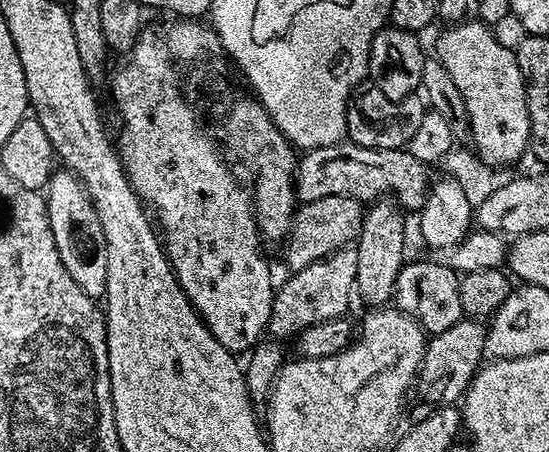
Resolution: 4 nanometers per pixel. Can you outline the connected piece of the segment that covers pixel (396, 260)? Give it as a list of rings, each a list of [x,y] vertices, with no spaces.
[[[380,200],[367,207],[360,237],[354,243],[356,250],[356,290],[368,308],[384,308],[393,301],[396,281],[404,258],[405,215],[391,201]]]

